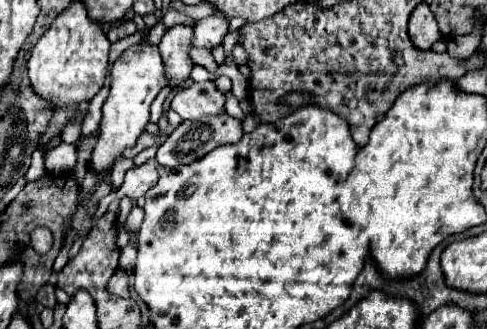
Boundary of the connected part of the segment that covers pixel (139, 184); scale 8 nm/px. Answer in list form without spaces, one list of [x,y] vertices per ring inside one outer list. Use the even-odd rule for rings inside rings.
[[[148,160],[142,166],[136,166],[136,168],[128,170],[126,178],[124,178],[124,184],[116,192],[112,192],[100,201],[92,226],[94,227],[99,218],[107,212],[112,200],[120,200],[120,198],[138,200],[158,182],[158,178],[162,178],[166,174],[168,174],[168,170],[162,164],[158,164],[156,160]]]

